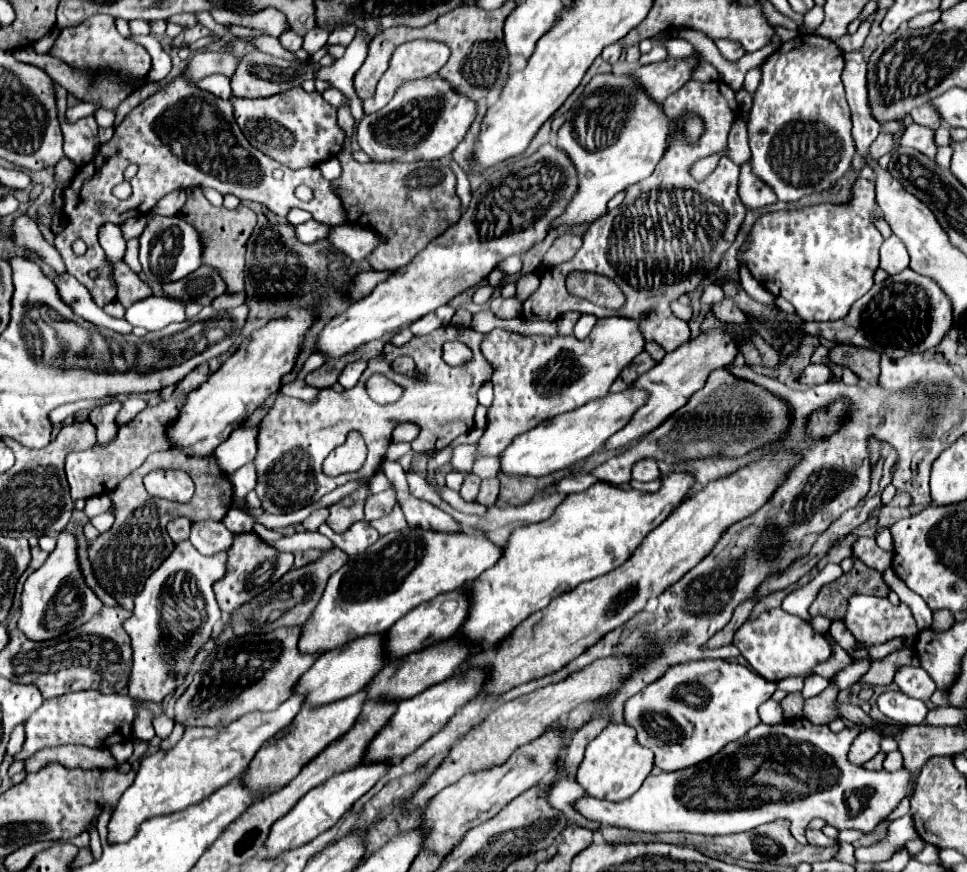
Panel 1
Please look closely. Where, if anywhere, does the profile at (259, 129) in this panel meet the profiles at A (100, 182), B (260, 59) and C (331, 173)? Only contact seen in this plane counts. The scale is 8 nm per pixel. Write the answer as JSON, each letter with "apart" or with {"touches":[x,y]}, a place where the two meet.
{"A":{"touches":[260,149]},"B":{"touches":[264,97]},"C":{"touches":[327,159]}}

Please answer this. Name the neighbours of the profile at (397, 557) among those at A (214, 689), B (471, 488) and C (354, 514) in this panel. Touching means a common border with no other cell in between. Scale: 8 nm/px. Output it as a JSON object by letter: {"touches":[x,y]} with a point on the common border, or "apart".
{"A":{"touches":[298,643]},"B":"apart","C":"apart"}

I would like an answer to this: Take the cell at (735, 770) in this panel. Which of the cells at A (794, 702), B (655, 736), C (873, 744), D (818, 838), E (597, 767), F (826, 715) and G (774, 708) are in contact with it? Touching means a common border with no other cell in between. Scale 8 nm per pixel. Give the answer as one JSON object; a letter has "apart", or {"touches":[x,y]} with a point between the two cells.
{"A":{"touches":[794,719]},"B":{"touches":[715,754]},"C":{"touches":[850,761]},"D":{"touches":[805,836]},"E":{"touches":[622,799]},"F":{"touches":[813,722]},"G":{"touches":[774,723]}}

